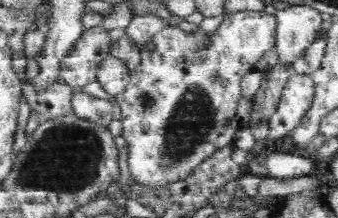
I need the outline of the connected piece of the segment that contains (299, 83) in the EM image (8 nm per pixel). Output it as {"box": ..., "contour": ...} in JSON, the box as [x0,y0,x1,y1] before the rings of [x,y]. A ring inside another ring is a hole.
{"box":[268,73,315,142],"contour":[[[292,73],[282,91],[277,111],[270,117],[268,142],[289,135],[304,120],[311,109],[315,84],[310,75]]]}

